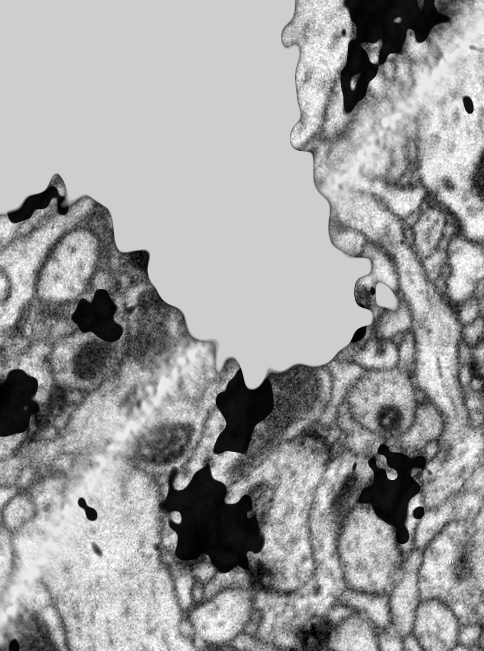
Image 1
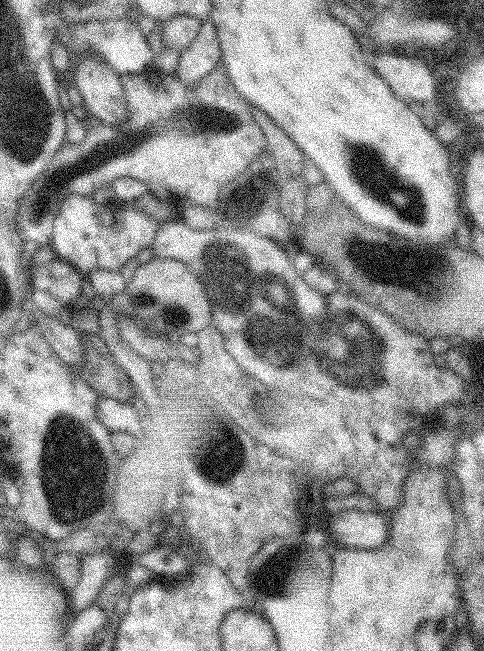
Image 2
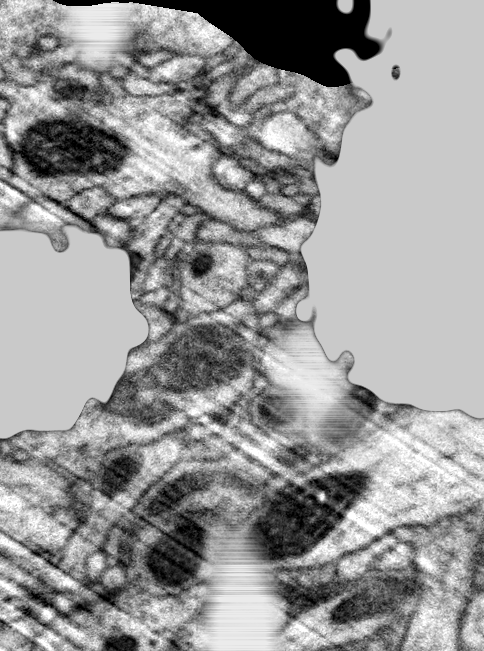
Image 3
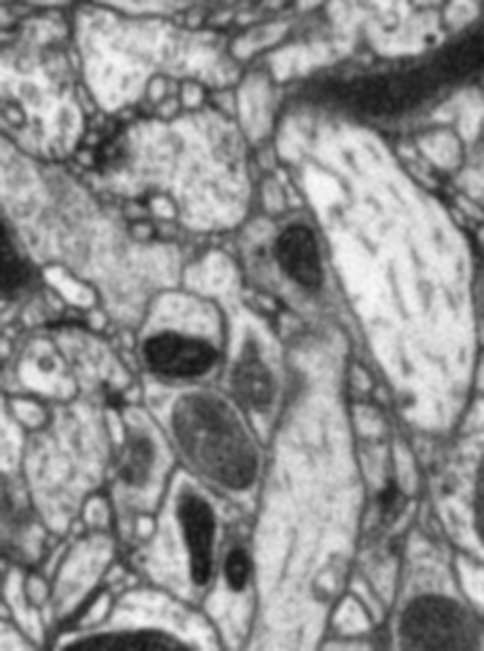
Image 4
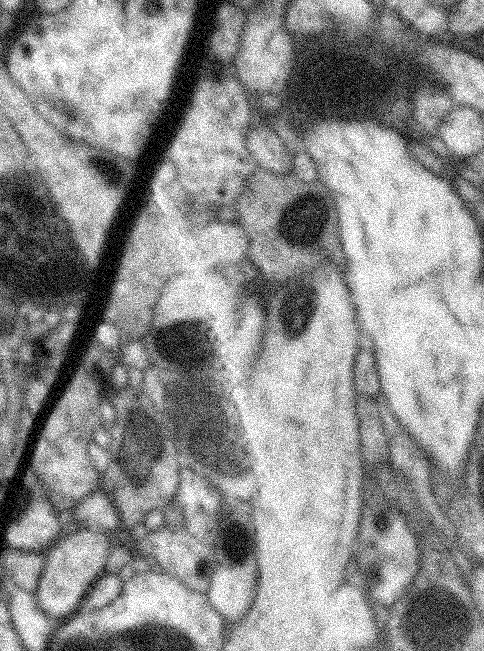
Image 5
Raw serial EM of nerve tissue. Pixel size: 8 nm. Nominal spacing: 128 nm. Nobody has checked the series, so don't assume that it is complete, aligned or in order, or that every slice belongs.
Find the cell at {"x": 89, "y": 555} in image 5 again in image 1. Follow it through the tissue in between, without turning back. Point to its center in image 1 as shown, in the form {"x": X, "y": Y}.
{"x": 366, "y": 547}

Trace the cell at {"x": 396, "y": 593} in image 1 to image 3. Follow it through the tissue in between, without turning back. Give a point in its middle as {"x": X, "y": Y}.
{"x": 0, "y": 198}

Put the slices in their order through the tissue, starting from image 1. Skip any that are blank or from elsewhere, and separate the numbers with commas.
1, 3, 2, 4, 5

